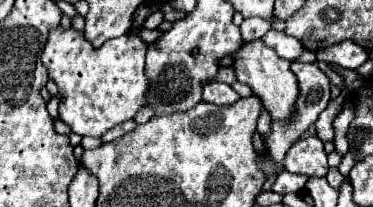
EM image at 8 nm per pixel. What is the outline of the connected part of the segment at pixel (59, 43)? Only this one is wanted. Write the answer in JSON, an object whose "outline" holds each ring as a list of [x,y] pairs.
{"outline":[[[60,26],[50,32],[50,40],[42,52],[42,62],[48,66],[48,74],[56,80],[62,102],[60,118],[80,136],[102,136],[112,126],[134,118],[144,106],[144,94],[148,80],[144,74],[148,44],[132,30],[126,36],[108,40],[100,48],[94,48],[74,28],[62,30]]]}

